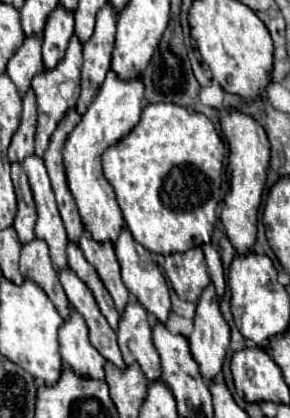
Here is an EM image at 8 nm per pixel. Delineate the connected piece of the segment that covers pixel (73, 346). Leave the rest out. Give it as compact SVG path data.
M72 310L70 320L64 322L64 326L58 330L60 340L60 356L62 364L72 368L78 376L92 378L92 380L104 380L104 364L106 358L90 344L88 340L88 328L84 318Z

